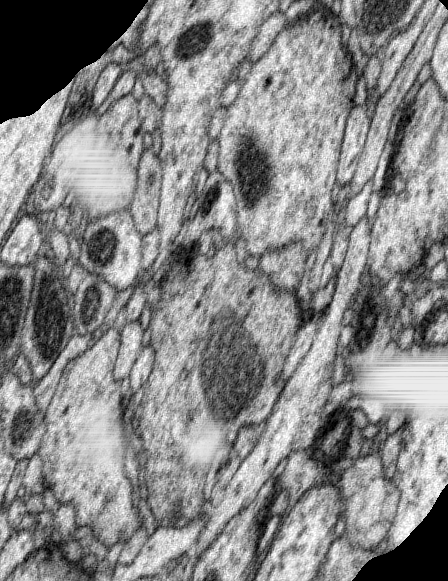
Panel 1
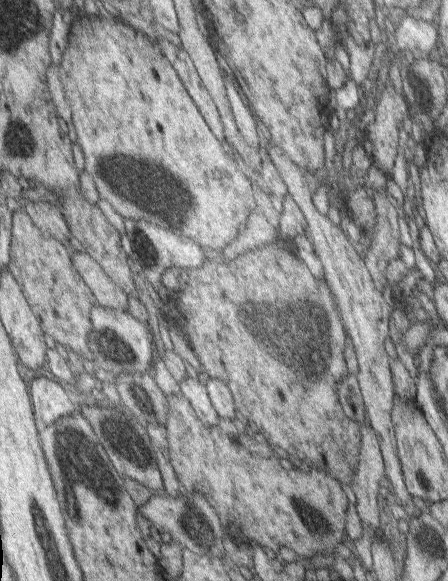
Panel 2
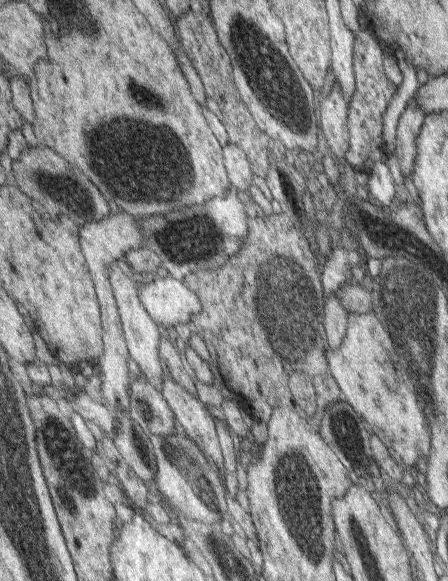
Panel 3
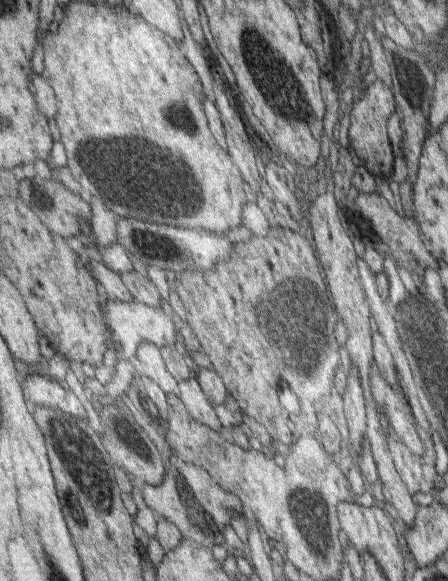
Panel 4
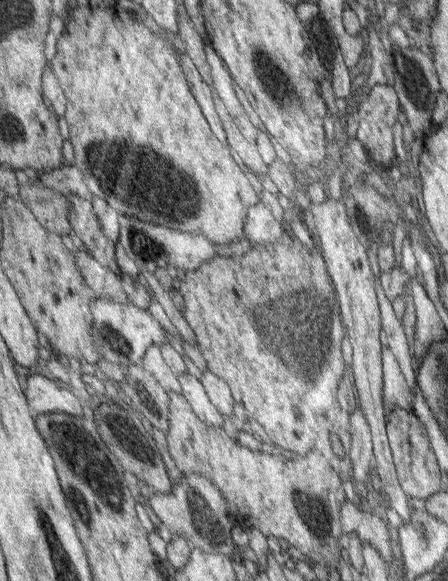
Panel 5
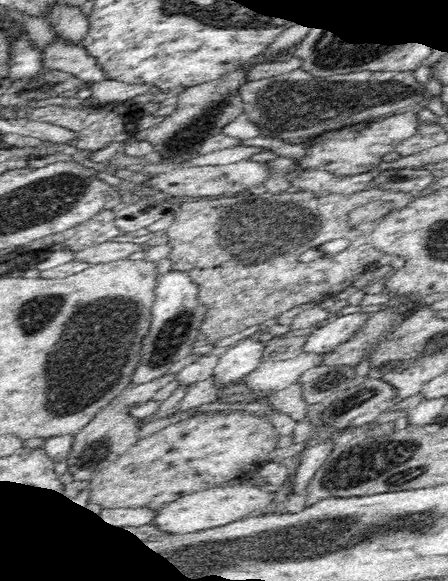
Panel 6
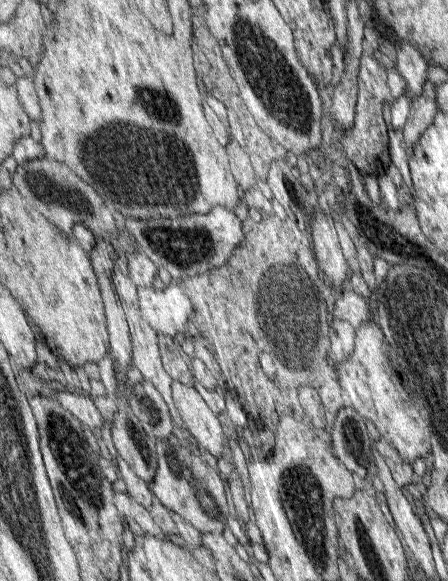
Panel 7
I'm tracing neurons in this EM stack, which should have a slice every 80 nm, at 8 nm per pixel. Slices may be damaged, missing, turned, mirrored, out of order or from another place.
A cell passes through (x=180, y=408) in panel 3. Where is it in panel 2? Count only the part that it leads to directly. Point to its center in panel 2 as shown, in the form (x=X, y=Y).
(x=197, y=393)

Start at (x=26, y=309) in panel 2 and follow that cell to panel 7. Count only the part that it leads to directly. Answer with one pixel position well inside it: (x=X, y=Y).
(x=2, y=311)

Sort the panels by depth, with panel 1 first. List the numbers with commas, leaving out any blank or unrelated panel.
1, 2, 5, 4, 6, 7, 3

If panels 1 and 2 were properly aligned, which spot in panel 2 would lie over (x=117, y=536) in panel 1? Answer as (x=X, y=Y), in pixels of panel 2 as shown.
(x=338, y=529)

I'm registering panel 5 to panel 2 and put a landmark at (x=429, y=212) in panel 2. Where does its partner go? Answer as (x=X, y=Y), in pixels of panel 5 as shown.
(x=431, y=202)

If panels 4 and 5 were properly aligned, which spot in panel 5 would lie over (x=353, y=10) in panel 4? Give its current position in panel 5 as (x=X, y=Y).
(x=350, y=9)

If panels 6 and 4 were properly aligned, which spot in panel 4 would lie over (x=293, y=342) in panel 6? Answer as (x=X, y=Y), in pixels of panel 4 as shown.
(x=182, y=368)

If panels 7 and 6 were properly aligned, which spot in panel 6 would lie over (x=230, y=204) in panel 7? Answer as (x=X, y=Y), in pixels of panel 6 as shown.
(x=143, y=273)

